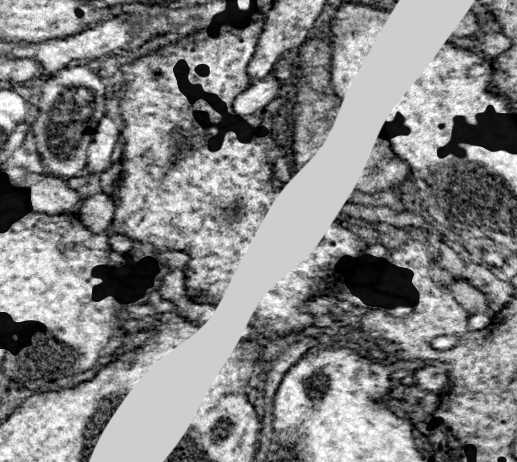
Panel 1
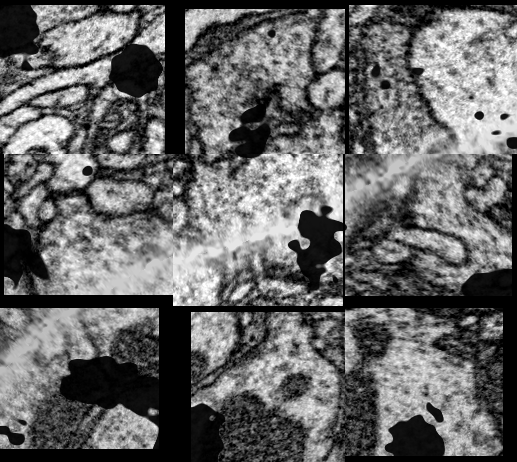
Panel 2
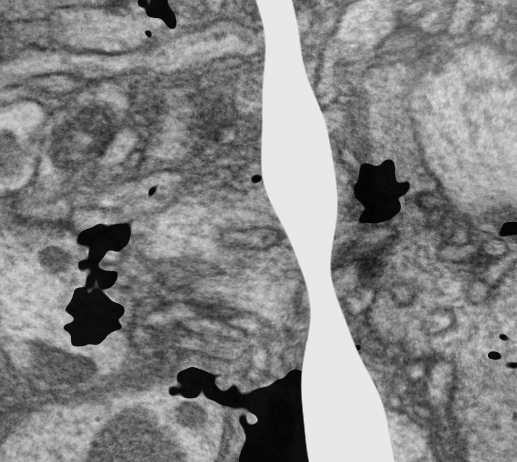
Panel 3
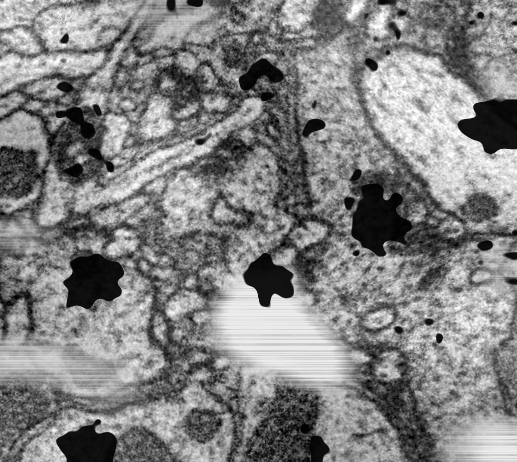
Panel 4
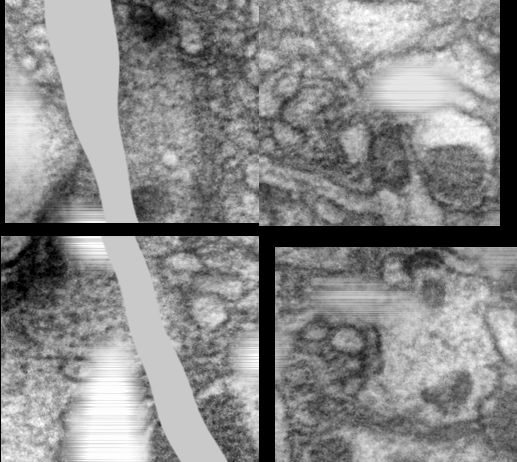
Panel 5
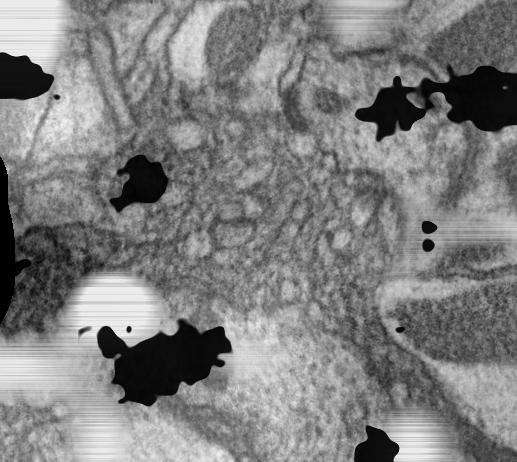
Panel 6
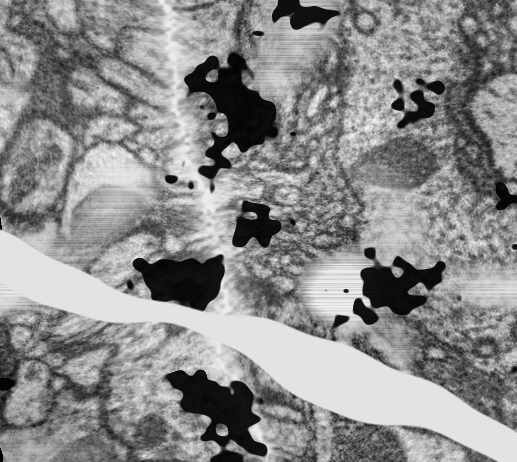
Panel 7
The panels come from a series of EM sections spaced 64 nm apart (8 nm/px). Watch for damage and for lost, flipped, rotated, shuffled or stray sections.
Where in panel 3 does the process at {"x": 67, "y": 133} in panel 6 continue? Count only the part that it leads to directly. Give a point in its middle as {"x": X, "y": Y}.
{"x": 114, "y": 31}

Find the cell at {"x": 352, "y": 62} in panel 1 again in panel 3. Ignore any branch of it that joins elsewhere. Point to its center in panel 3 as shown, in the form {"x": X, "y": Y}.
{"x": 494, "y": 181}

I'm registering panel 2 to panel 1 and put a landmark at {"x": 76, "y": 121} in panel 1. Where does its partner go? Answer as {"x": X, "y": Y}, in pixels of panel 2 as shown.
{"x": 121, "y": 131}

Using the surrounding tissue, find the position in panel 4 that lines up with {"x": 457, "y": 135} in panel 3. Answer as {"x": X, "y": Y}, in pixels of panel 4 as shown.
{"x": 405, "y": 110}

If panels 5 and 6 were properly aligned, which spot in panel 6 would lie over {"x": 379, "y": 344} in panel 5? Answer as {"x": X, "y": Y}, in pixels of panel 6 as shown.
{"x": 375, "y": 173}

